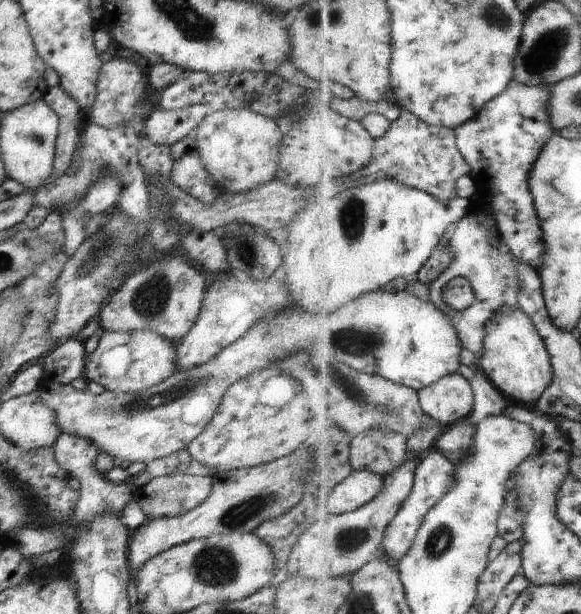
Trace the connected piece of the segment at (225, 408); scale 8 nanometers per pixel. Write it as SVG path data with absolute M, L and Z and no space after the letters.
M273 366L253 372L247 378L237 380L233 386L229 386L211 422L186 450L197 462L207 466L212 476L217 472L263 465L275 461L275 458L283 458L292 454L308 443L308 439L317 426L314 403L305 393L303 386L291 374L281 372L279 368Z

